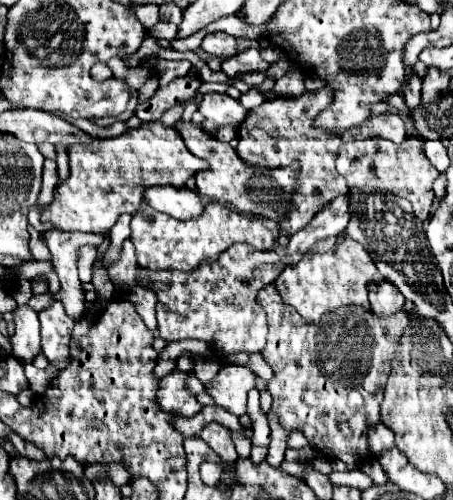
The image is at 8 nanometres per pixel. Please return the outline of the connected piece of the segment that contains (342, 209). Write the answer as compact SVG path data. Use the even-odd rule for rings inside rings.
M339 196L328 203L314 219L298 231L288 247L276 245L270 251L254 251L254 247L246 243L238 243L228 247L218 259L210 263L202 263L198 271L190 271L190 275L182 275L182 271L146 271L138 267L136 281L154 291L158 297L156 317L158 329L166 343L180 339L198 339L226 357L236 353L252 353L262 351L266 345L266 313L256 303L256 291L264 285L272 283L286 265L298 263L302 255L320 239L340 235L350 221L348 196Z

